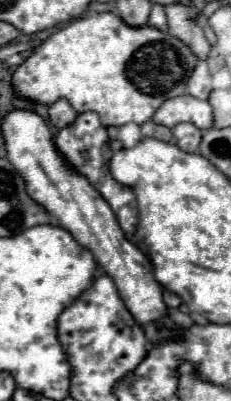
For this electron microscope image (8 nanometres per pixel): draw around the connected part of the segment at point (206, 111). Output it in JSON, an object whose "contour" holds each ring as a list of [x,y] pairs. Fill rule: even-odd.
{"contour":[[[185,94],[165,100],[153,114],[153,122],[167,128],[173,128],[179,122],[191,122],[203,130],[213,126],[213,110],[205,100],[197,100]]]}

